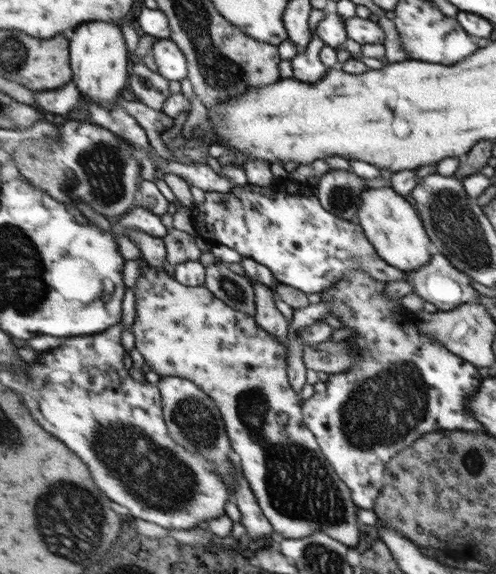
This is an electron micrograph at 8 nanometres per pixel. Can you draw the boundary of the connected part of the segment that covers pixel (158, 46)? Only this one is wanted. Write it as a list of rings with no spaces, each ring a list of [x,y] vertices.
[[[156,39],[150,48],[149,56],[154,58],[157,73],[166,80],[180,82],[188,76],[188,64],[184,52],[170,39]]]

